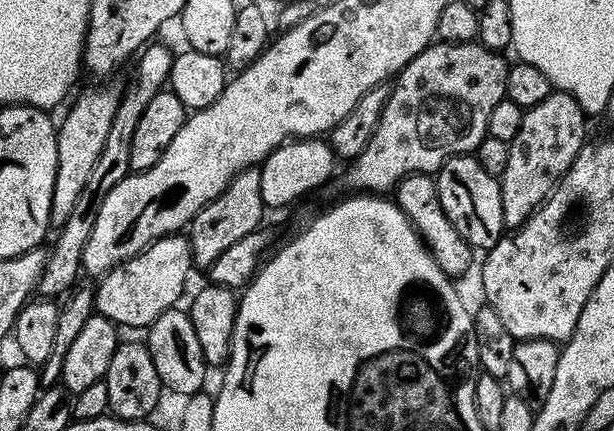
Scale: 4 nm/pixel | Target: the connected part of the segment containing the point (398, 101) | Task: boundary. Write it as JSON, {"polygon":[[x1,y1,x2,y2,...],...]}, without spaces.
{"polygon":[[477,41,431,43,411,63,403,66,389,90,379,123,359,156,348,162,345,185,365,195,385,195,397,188,402,177,412,173,436,174,449,157,472,154,487,135,487,119,495,103,506,100,505,84,509,65,502,54]]}

